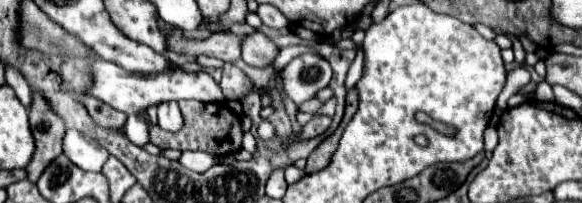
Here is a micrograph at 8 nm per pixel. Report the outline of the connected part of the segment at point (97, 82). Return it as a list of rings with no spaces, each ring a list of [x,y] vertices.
[[[95,61],[89,69],[91,75],[91,85],[85,89],[85,95],[91,95],[107,105],[111,105],[117,111],[123,111],[127,115],[125,123],[125,133],[131,143],[137,147],[145,147],[149,143],[149,127],[143,117],[143,113],[149,107],[157,107],[167,101],[181,101],[181,99],[197,99],[197,101],[223,101],[221,87],[213,81],[211,75],[199,71],[199,73],[185,73],[179,67],[169,69],[169,73],[159,73],[159,75],[139,75],[121,69],[119,65],[111,61]]]

